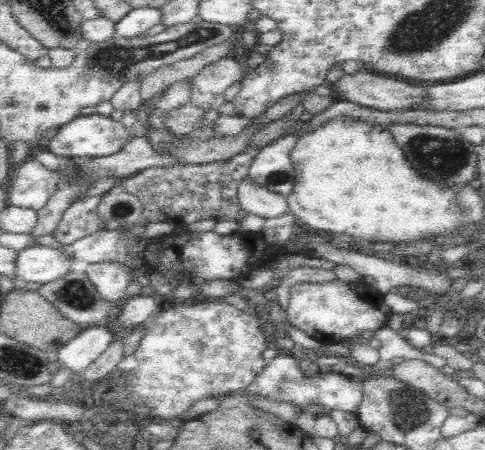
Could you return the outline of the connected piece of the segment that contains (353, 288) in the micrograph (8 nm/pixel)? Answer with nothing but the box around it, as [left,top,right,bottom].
[287,283,391,345]

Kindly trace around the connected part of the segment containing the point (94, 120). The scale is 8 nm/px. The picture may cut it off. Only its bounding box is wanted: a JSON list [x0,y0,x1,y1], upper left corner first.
[48,114,130,159]

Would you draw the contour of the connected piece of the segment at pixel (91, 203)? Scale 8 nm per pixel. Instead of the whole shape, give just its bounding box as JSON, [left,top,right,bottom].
[53,196,103,248]

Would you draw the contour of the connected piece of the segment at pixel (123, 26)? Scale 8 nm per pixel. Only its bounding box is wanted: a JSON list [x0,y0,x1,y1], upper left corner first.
[114,9,160,39]

